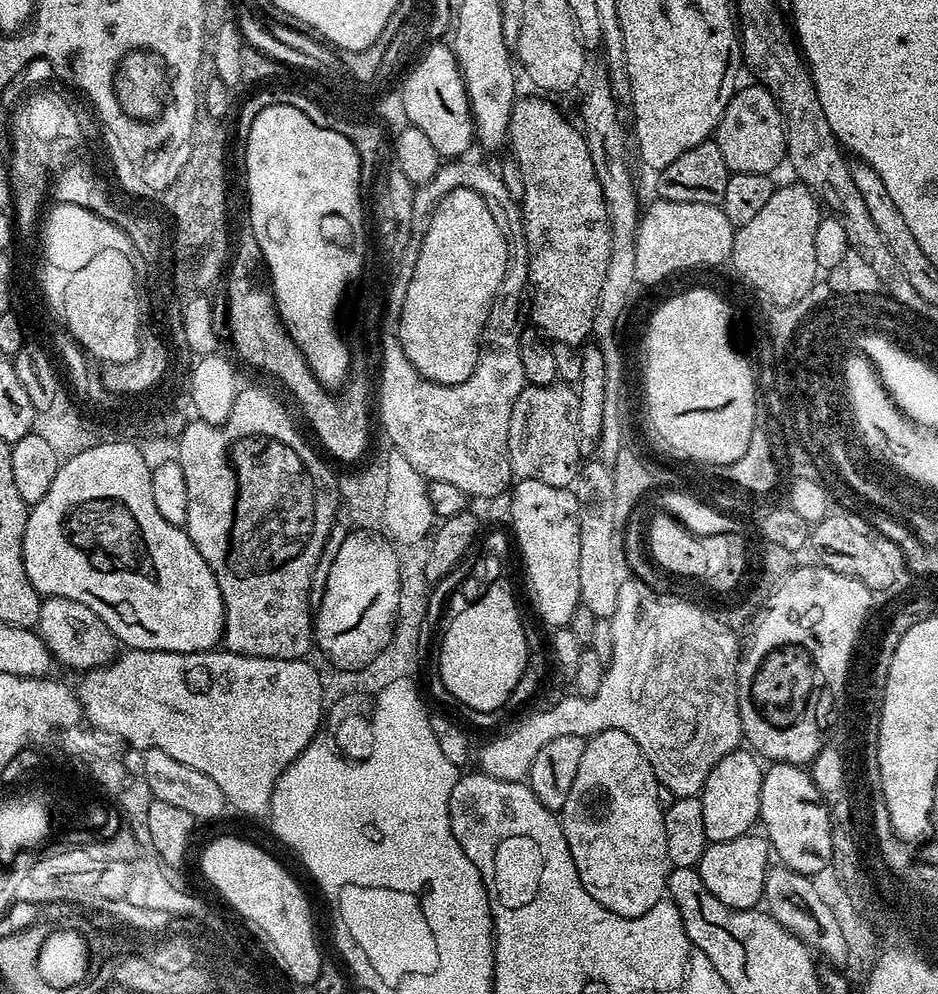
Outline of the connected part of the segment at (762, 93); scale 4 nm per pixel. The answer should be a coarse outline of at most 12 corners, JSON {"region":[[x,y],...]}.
{"region":[[759,83],[733,92],[714,139],[729,173],[785,163],[780,103]]}

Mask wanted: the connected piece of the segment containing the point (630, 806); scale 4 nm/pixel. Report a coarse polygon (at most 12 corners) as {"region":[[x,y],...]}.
{"region":[[630,734],[585,743],[558,813],[578,878],[619,916],[666,896],[654,770]]}

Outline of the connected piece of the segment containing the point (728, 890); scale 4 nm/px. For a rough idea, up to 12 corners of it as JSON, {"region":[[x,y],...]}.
{"region":[[763,835],[709,843],[698,871],[731,908],[764,898],[770,845]]}

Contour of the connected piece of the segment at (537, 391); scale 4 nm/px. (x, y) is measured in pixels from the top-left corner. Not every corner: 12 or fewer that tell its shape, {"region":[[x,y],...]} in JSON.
{"region":[[525,385],[507,448],[517,479],[571,487],[579,393]]}

